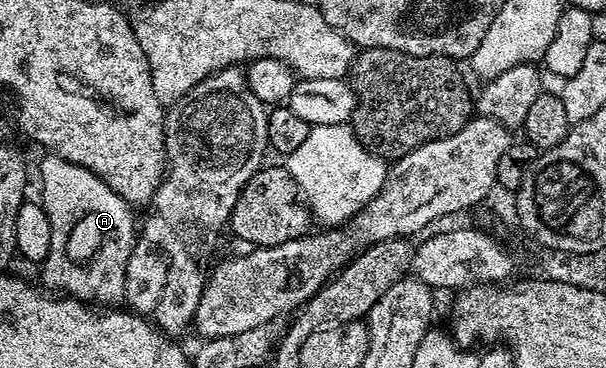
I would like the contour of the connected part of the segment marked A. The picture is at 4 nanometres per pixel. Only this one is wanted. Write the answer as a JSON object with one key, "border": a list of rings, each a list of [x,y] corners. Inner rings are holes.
{"border":[[[46,155],[42,161],[42,197],[40,204],[46,208],[46,214],[50,216],[52,223],[52,241],[58,241],[52,245],[52,251],[48,251],[46,260],[41,262],[40,269],[50,269],[54,273],[56,269],[56,283],[58,288],[64,285],[74,285],[74,287],[88,287],[90,303],[93,303],[98,297],[114,297],[112,307],[117,306],[125,298],[125,269],[128,267],[129,255],[133,250],[136,238],[136,223],[134,227],[135,210],[127,203],[123,197],[116,195],[112,187],[108,187],[99,179],[91,169],[76,167],[71,161],[65,161],[62,157]],[[62,225],[68,225],[66,235],[70,237],[68,241],[72,245],[66,245],[62,249]],[[92,261],[94,267],[88,267],[86,263]],[[102,263],[102,273],[100,279],[96,277],[96,267]]]}

